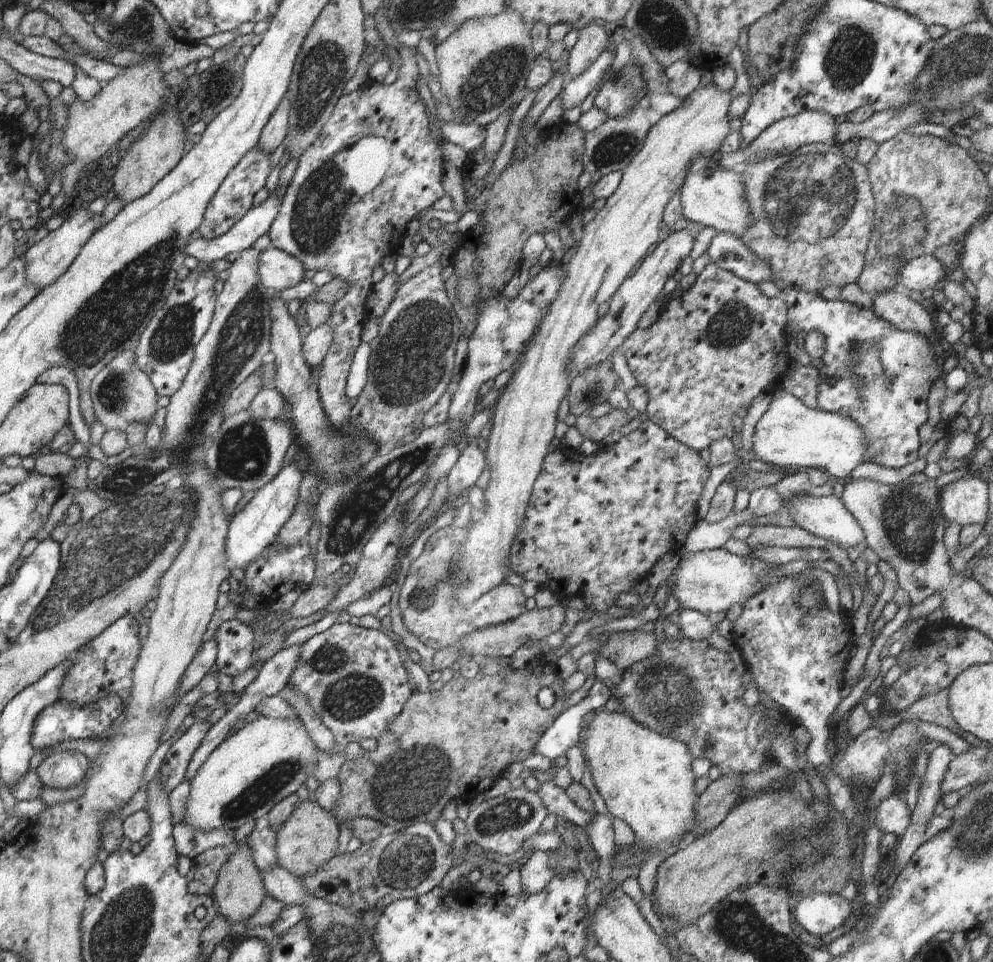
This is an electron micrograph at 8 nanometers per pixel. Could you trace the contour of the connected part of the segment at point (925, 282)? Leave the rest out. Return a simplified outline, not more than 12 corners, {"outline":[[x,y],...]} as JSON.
{"outline":[[933,255],[908,261],[896,283],[912,291],[941,287],[948,269]]}

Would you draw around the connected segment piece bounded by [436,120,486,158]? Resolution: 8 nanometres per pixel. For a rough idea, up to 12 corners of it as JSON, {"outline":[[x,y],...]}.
{"outline":[[460,121],[437,123],[441,136],[473,158],[486,128]]}

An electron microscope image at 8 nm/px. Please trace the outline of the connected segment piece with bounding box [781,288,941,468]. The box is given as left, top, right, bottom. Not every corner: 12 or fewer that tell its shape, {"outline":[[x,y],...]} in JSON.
{"outline":[[786,288],[787,333],[820,332],[818,409],[856,420],[866,460],[915,462],[926,336]]}

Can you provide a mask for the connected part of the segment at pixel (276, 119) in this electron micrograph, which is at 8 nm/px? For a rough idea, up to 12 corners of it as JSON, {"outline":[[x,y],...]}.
{"outline":[[287,95],[264,126],[258,150],[269,157],[288,133]]}

